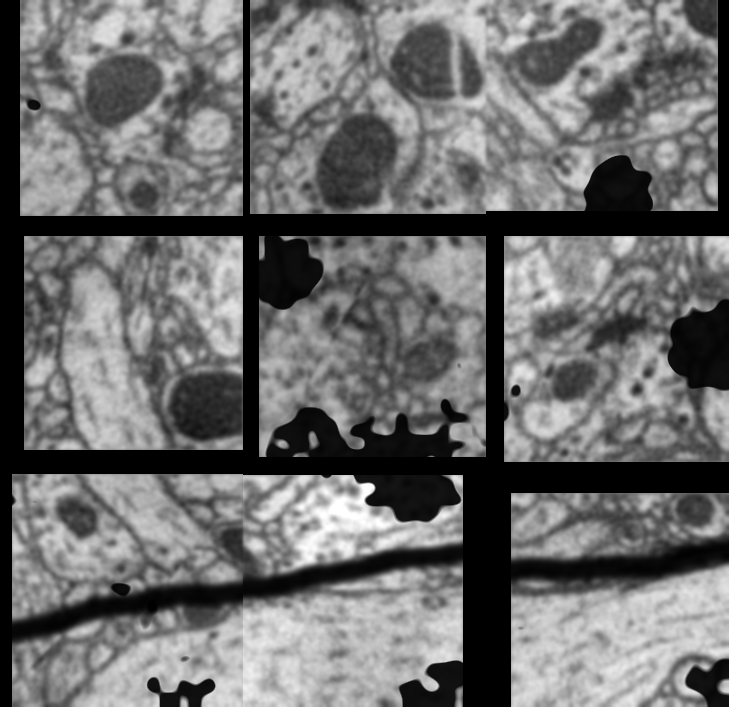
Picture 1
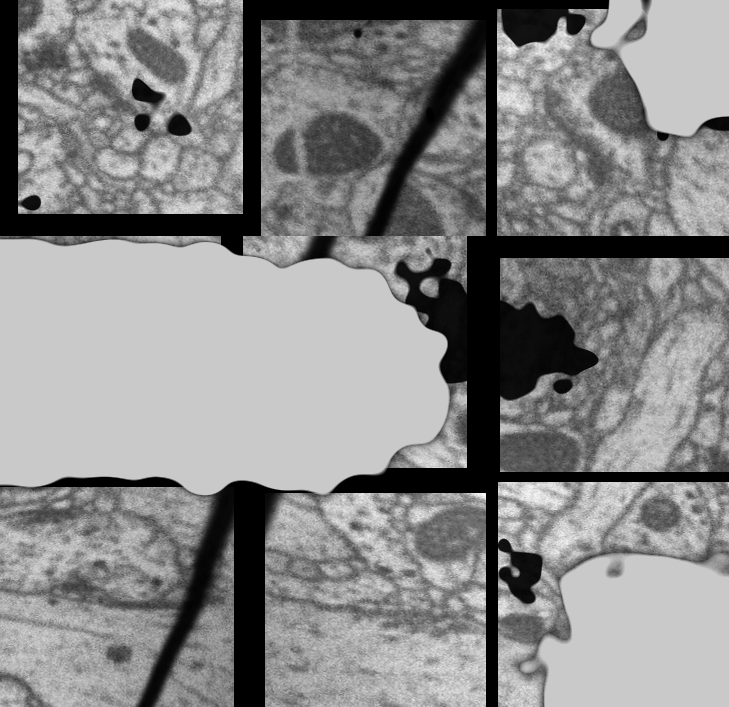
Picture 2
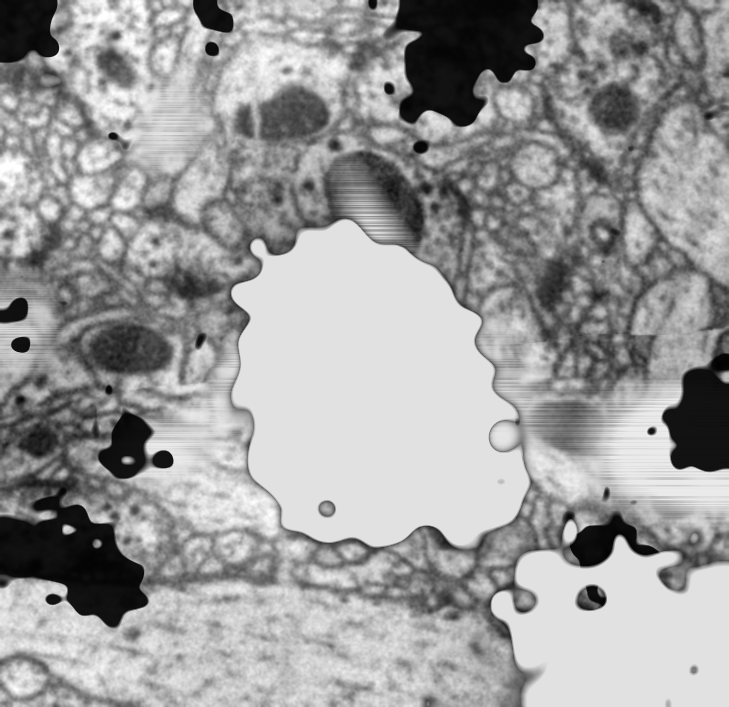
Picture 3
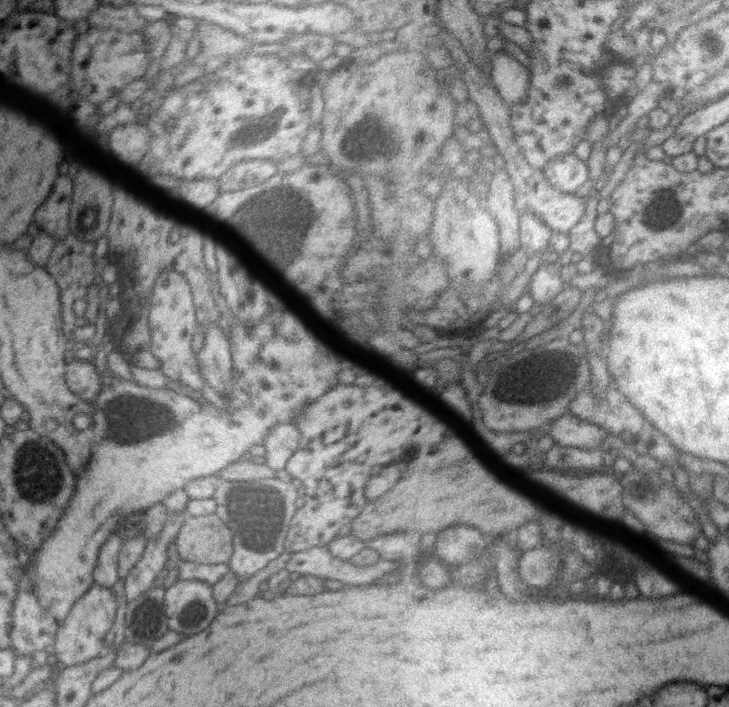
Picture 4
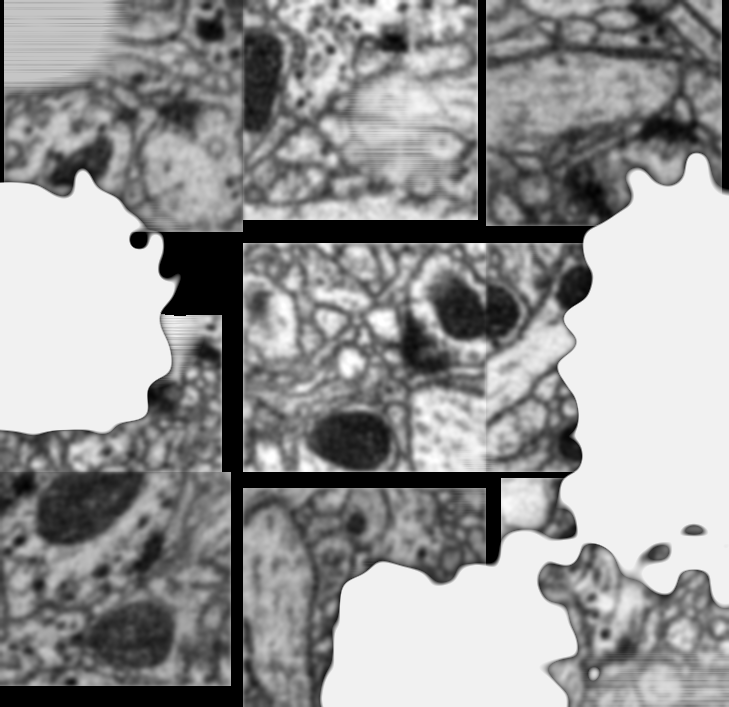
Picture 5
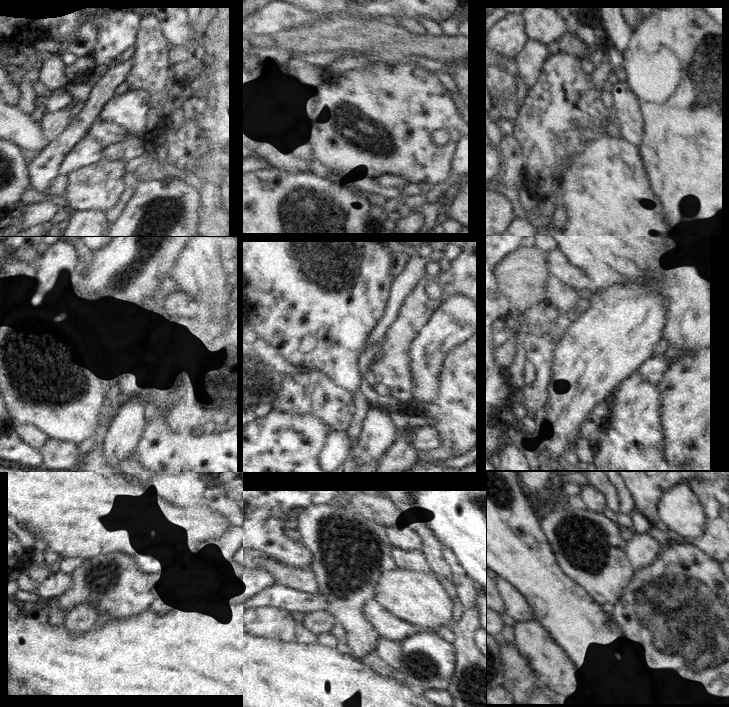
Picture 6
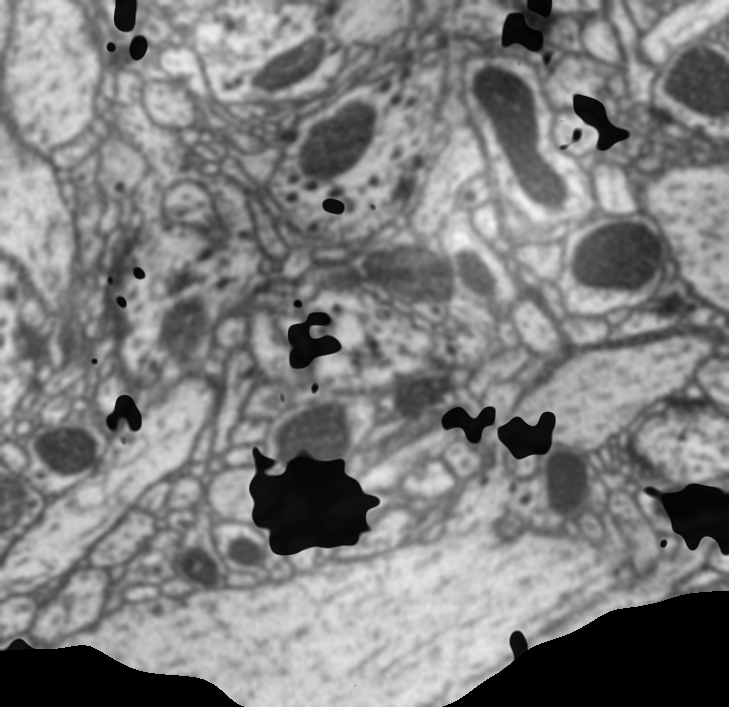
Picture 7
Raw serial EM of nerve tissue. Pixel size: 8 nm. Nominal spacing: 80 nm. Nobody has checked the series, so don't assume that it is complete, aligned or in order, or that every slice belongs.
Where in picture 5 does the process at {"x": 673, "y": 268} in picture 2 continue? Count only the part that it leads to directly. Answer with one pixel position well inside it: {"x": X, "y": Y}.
{"x": 328, "y": 502}

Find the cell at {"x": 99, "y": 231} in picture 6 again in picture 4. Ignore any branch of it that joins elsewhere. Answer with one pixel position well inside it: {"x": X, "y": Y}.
{"x": 533, "y": 234}

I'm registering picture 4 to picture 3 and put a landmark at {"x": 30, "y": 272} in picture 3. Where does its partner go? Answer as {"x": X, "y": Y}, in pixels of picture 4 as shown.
{"x": 620, "y": 286}

